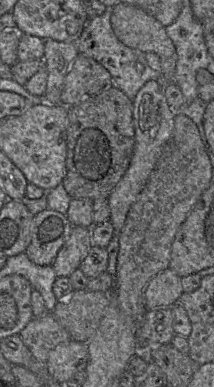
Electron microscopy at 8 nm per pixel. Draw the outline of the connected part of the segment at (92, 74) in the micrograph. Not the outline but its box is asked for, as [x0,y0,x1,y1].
[60,53,110,106]

